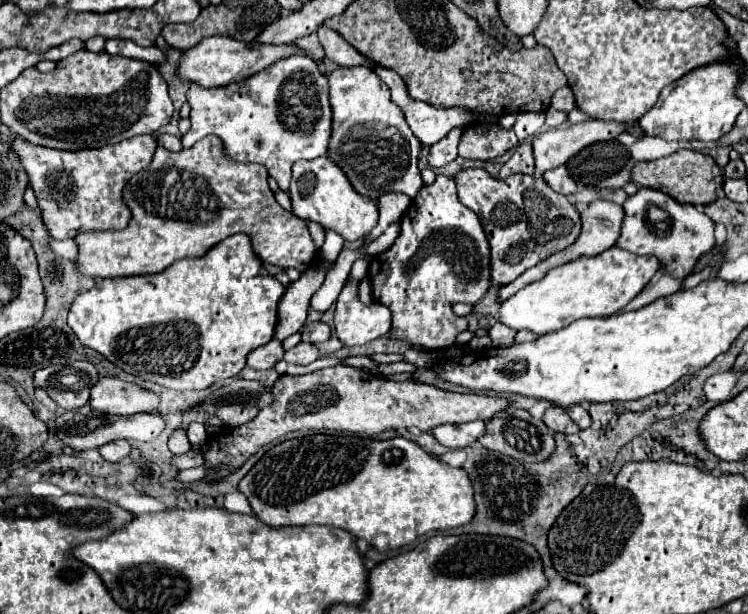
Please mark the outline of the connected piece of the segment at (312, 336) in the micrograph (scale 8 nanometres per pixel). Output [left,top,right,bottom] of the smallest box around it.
[302,321,331,344]

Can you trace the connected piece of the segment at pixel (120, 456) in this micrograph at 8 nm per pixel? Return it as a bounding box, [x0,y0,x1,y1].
[98,440,130,464]

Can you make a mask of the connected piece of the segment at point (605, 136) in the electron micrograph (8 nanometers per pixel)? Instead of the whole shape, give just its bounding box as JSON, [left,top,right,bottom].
[532,120,626,174]

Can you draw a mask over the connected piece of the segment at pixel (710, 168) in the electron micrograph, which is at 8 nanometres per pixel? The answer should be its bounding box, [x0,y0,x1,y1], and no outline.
[632,148,724,206]

